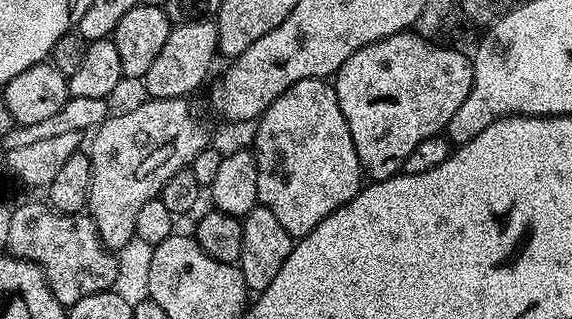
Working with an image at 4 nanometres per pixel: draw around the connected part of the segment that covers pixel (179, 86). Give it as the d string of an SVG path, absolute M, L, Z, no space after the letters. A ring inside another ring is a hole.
M201 19L173 25L162 52L154 59L150 71L143 77L149 98L174 99L175 97L191 98L192 92L209 80L208 72L212 64L218 61L218 31L212 19Z

